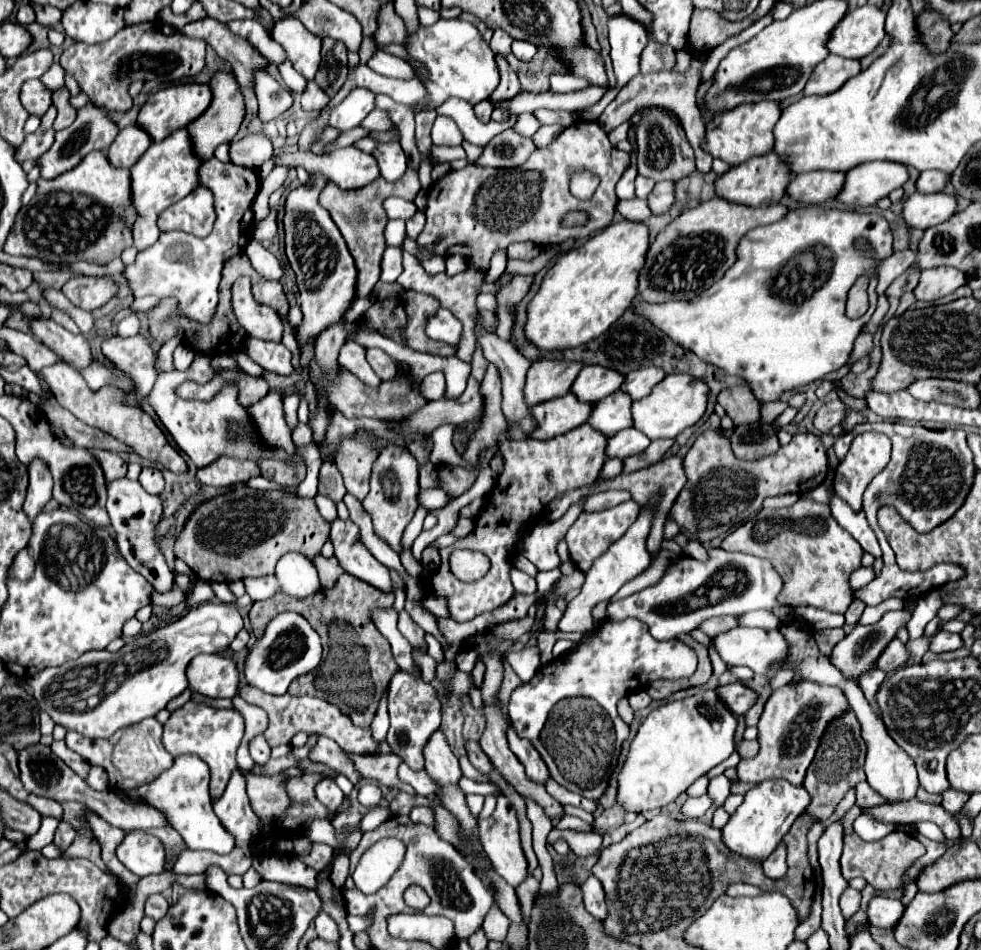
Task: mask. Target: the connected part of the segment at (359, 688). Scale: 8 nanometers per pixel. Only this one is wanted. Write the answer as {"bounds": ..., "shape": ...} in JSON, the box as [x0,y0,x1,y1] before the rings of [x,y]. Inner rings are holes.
{"bounds":[249,574,397,726],"shape":[[[341,574],[331,590],[319,590],[303,600],[291,598],[287,594],[275,594],[273,598],[255,602],[251,606],[249,618],[253,634],[255,638],[259,638],[263,636],[269,618],[281,612],[301,614],[321,636],[323,660],[313,672],[295,678],[295,682],[291,682],[289,686],[289,694],[319,696],[341,708],[353,720],[355,726],[369,726],[377,712],[377,702],[381,694],[389,688],[389,682],[397,672],[387,638],[383,638],[383,634],[379,634],[379,630],[371,622],[371,610],[375,606],[393,606],[393,592],[385,594],[349,574]]]}

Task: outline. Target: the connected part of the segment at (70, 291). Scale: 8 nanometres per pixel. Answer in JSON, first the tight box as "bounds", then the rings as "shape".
{"bounds":[63,276,119,310],"shape":[[[73,276],[65,282],[63,294],[83,310],[97,310],[107,304],[119,286],[111,278],[93,278],[93,276]]]}

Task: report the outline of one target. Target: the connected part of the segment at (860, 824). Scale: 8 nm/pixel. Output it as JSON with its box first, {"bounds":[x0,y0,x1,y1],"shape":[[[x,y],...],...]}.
{"bounds":[853,814,897,840],"shape":[[[861,814],[855,824],[853,830],[863,838],[863,840],[879,840],[887,834],[891,834],[893,830],[897,830],[897,824],[887,824],[881,820],[875,820],[871,814]]]}

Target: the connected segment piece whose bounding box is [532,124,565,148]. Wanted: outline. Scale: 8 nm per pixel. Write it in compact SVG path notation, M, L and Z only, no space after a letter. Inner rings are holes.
M544 125L533 136L537 148L542 148L551 143L565 128L558 125Z

